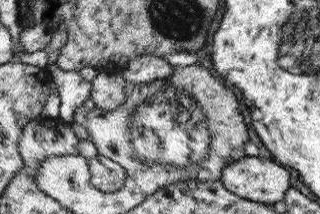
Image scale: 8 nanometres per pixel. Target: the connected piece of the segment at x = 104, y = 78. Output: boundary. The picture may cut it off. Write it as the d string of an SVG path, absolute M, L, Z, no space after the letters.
M118 70L97 71L90 84L88 98L97 108L115 109L124 100L122 88L126 84Z

